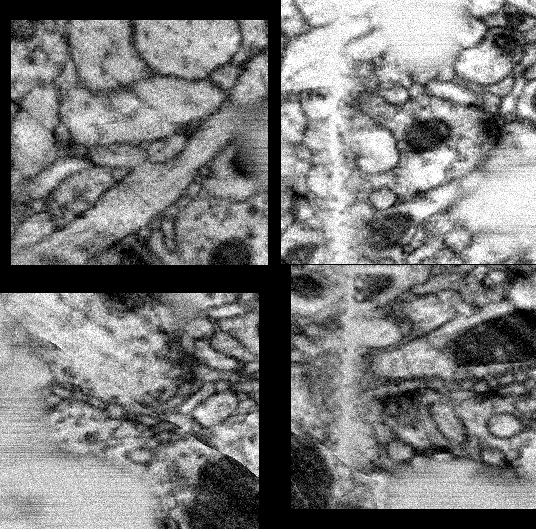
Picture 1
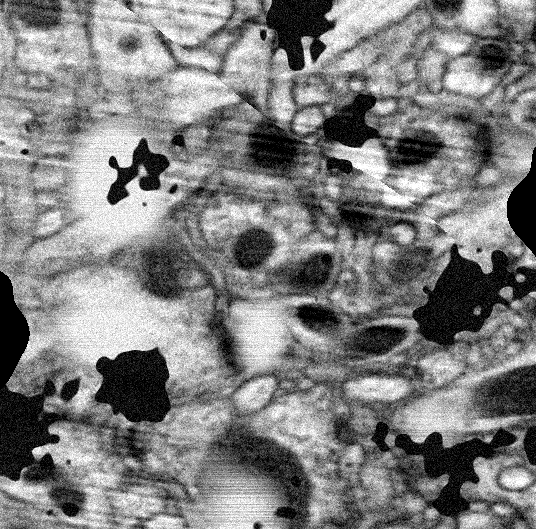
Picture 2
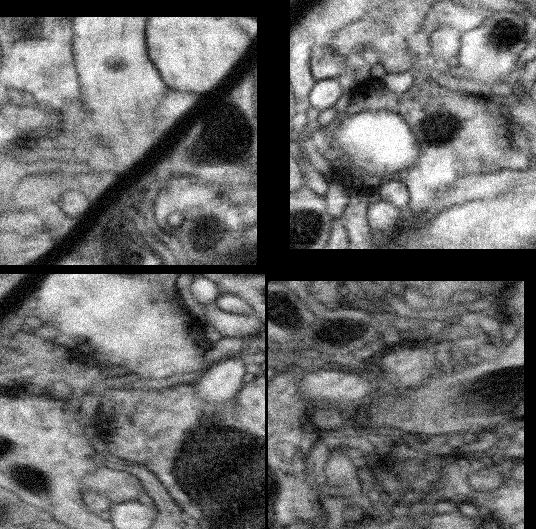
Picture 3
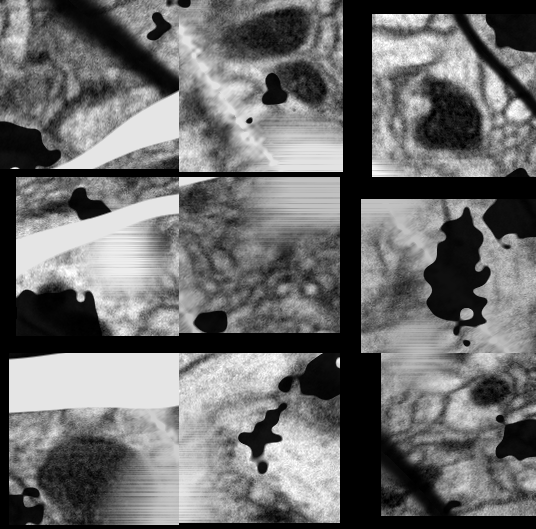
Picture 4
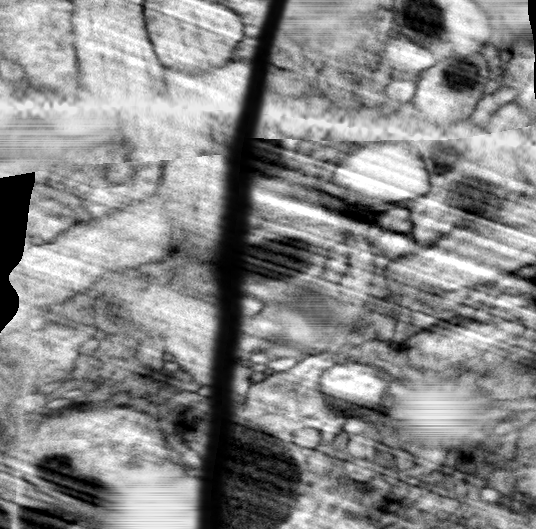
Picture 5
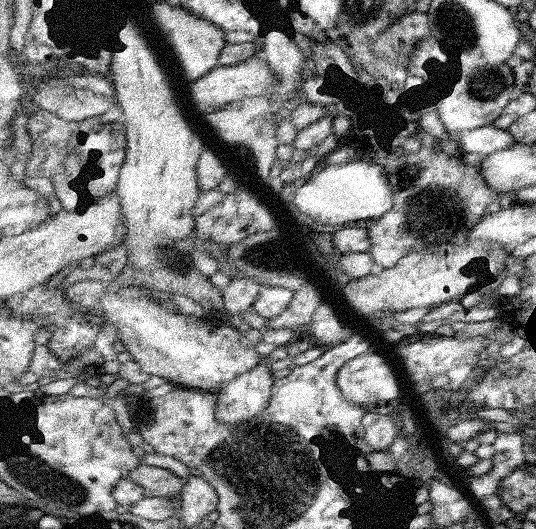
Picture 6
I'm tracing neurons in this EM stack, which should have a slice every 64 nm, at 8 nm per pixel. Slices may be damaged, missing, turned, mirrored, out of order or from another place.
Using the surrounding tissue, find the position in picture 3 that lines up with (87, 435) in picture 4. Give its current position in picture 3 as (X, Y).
(219, 424)

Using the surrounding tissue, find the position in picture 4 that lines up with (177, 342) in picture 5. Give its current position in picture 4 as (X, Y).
(289, 482)

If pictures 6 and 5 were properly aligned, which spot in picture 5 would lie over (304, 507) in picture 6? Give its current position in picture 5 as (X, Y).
(287, 511)

